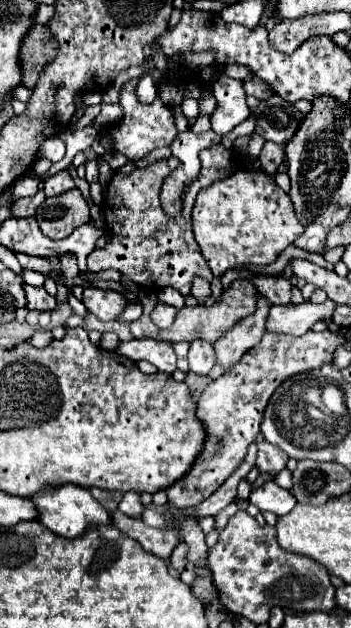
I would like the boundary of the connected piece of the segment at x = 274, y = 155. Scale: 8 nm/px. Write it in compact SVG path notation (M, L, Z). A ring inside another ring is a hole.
M265 141L263 149L261 149L261 155L259 155L263 171L273 177L277 173L279 163L283 161L283 157L285 157L285 145L277 145L273 141Z

